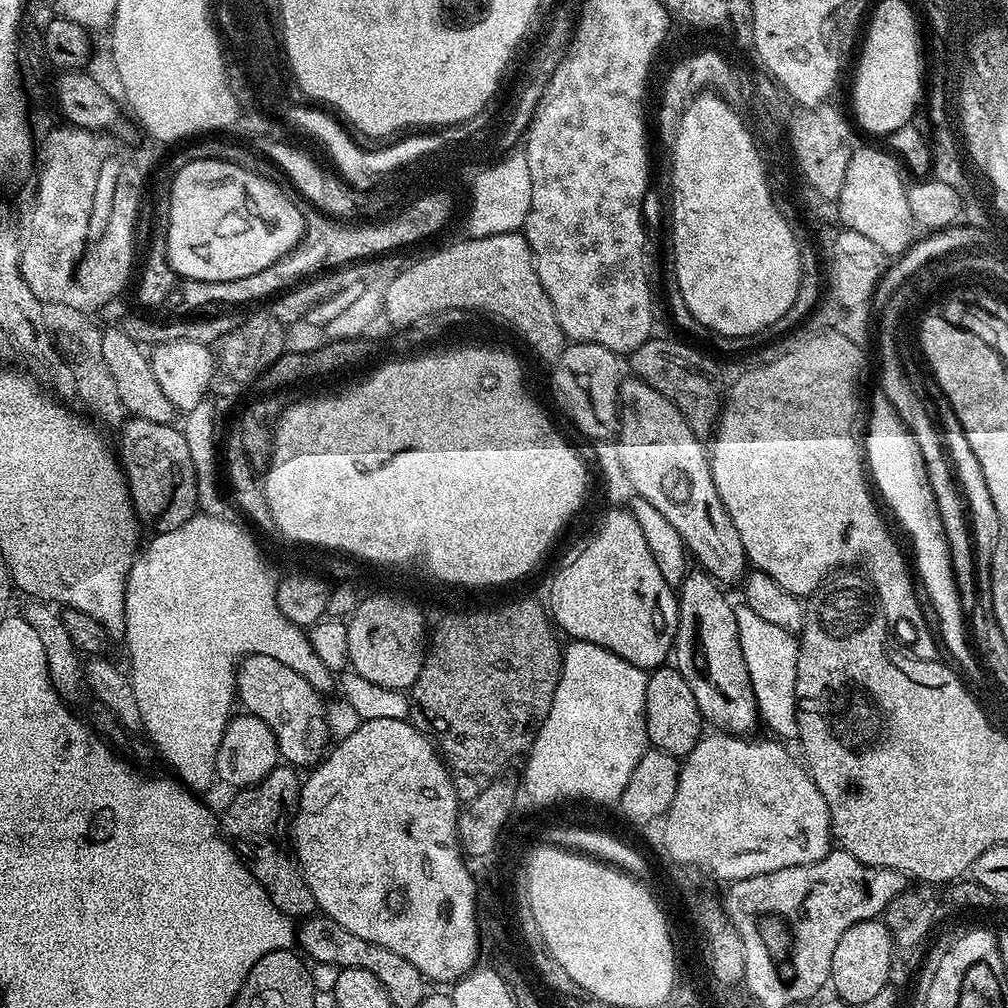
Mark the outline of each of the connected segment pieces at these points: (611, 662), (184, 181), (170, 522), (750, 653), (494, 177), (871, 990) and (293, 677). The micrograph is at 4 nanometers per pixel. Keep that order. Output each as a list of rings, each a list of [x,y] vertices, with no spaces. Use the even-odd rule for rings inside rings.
[[[572,640],[569,645],[562,652],[560,681],[554,690],[552,705],[532,740],[532,764],[526,785],[536,806],[560,804],[563,800],[593,800],[596,804],[615,805],[622,790],[626,790],[626,782],[630,782],[630,774],[634,774],[634,766],[638,766],[638,758],[650,748],[644,717],[649,673],[627,664],[621,656],[594,642]]]
[[[196,159],[178,170],[168,226],[168,261],[177,277],[230,282],[266,270],[291,252],[304,236],[306,216],[278,184],[224,160]]]
[[[136,416],[126,419],[120,432],[118,456],[137,519],[155,533],[177,529],[192,519],[198,508],[197,478],[186,438],[172,424],[149,422]]]
[[[747,606],[736,608],[736,621],[742,658],[746,658],[746,670],[750,674],[759,719],[772,731],[769,733],[777,737],[799,737],[796,717],[796,667],[800,646],[797,637],[782,630],[782,626],[774,626],[774,622],[766,622],[766,618],[754,614],[754,610]]]
[[[522,150],[513,151],[497,159],[492,168],[478,178],[476,204],[466,210],[469,237],[493,236],[507,232],[519,232],[526,222],[530,210],[530,166],[526,166],[526,154]]]
[[[883,919],[863,920],[850,926],[850,930],[846,930],[842,938],[838,938],[838,946],[834,946],[830,977],[830,988],[836,991],[833,993],[848,1006],[858,1006],[874,998],[878,990],[889,987],[890,958],[893,951],[892,934]]]
[[[266,654],[245,656],[236,669],[236,696],[244,703],[247,715],[257,716],[270,726],[281,761],[300,770],[320,763],[330,739],[326,704],[302,674],[294,674],[290,666],[282,666],[278,658],[266,658]]]

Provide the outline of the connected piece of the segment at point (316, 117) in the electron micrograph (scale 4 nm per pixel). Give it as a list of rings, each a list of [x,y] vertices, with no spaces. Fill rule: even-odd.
[[[294,106],[287,110],[286,118],[290,123],[322,142],[330,154],[333,164],[337,168],[335,171],[339,174],[339,177],[352,186],[358,185],[356,183],[361,178],[378,178],[378,170],[392,168],[394,164],[400,164],[400,162],[414,159],[414,156],[418,156],[418,154],[432,156],[443,149],[441,148],[442,142],[438,137],[432,134],[419,133],[407,135],[410,136],[408,138],[406,138],[407,136],[401,137],[400,139],[402,140],[390,146],[368,150],[354,142],[353,138],[330,116],[332,115],[331,113],[328,113],[325,109],[316,108]]]

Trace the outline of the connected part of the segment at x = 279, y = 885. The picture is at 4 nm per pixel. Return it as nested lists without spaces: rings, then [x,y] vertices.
[[[277,766],[256,784],[241,788],[228,804],[218,823],[222,835],[252,871],[252,877],[262,885],[270,902],[289,918],[307,918],[317,911],[314,894],[306,886],[304,871],[290,843],[290,821],[300,803],[301,777],[292,766]]]

